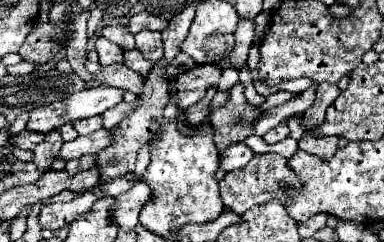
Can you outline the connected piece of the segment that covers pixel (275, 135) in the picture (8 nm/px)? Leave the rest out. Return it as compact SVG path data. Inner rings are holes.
M282 122L282 124L278 124L276 128L272 128L270 132L266 132L262 138L264 138L268 144L274 144L274 142L280 142L280 140L284 140L284 138L288 138L288 136L290 136L288 124Z

